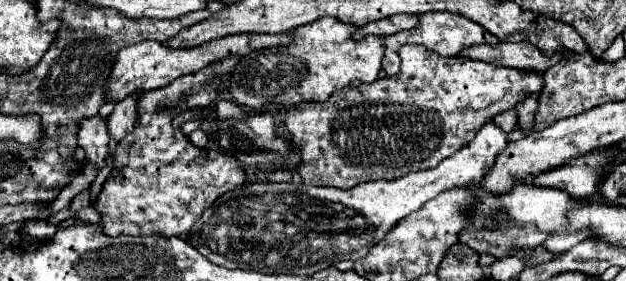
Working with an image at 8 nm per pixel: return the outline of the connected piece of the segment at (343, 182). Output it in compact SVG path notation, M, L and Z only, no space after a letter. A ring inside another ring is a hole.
M405 45L399 49L399 57L401 57L401 71L399 75L393 77L385 77L385 79L377 79L373 83L361 83L359 87L345 87L339 93L333 93L333 97L329 97L325 103L299 103L287 109L287 119L285 119L285 127L291 135L291 141L295 147L301 147L303 153L303 163L299 167L299 173L303 177L305 183L309 185L323 185L323 187L339 187L339 189L351 189L357 183L363 181L375 181L375 179L399 179L411 171L421 171L421 169L431 169L435 167L439 161L443 161L445 157L457 153L461 147L465 147L469 141L473 141L473 137L477 135L477 129L481 129L481 125L485 125L485 121L489 121L491 117L495 117L501 111L509 111L515 109L527 95L535 95L541 91L543 85L543 75L537 71L519 71L519 69L505 69L505 67L495 67L477 59L469 59L469 57L439 57L437 53L425 49L423 45Z

